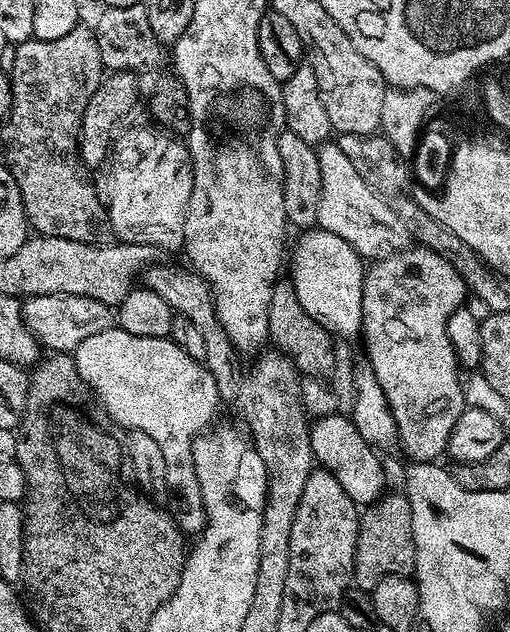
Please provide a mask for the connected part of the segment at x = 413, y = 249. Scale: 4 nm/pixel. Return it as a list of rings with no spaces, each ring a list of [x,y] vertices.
[[[411,245],[404,251],[393,253],[384,259],[376,259],[366,268],[363,277],[363,325],[361,328],[361,343],[367,346],[366,362],[371,364],[373,373],[377,377],[377,385],[381,385],[381,393],[385,397],[385,401],[389,405],[389,409],[393,413],[393,421],[397,432],[398,442],[403,442],[403,451],[408,455],[408,460],[416,463],[430,463],[438,460],[447,450],[447,442],[451,436],[451,430],[456,421],[461,417],[461,413],[465,409],[462,395],[461,385],[461,367],[455,358],[455,347],[449,341],[449,333],[447,332],[447,322],[452,313],[458,307],[464,306],[465,300],[468,298],[467,283],[457,273],[457,269],[453,266],[450,259],[443,255],[433,253],[425,246]]]

